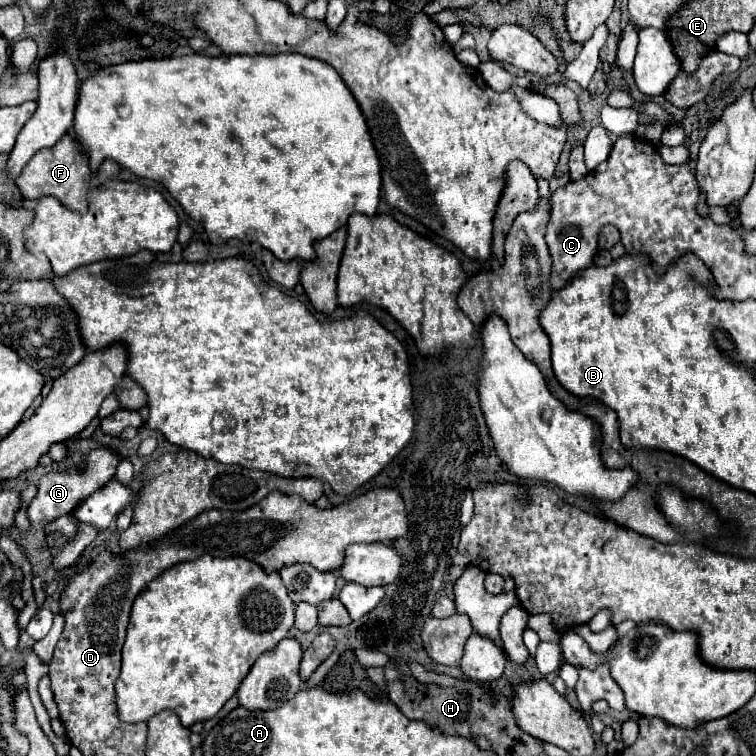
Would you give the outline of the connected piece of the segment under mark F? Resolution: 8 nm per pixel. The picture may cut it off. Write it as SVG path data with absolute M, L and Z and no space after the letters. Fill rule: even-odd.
M68 132L64 138L60 138L52 148L40 150L24 168L24 172L16 178L16 186L20 188L22 196L28 200L40 200L44 196L58 198L64 206L68 206L74 212L88 212L88 190L96 184L104 184L108 178L116 178L120 174L120 166L112 160L104 160L98 172L90 172L86 156L80 152L74 134Z

